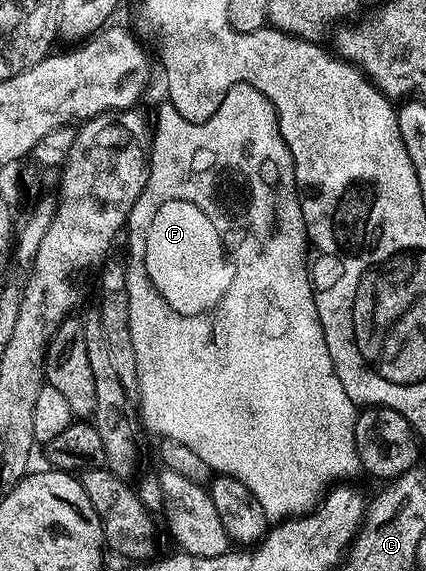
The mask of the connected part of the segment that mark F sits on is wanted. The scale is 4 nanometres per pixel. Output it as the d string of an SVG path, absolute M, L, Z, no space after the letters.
M230 85L230 86L229 86L229 87L228 87L228 90L226 90L226 91L225 91L225 93L224 93L224 98L223 98L223 99L222 99L222 103L221 103L221 104L220 104L220 106L218 106L218 108L216 108L216 109L213 109L213 110L211 110L211 113L210 113L210 116L212 116L212 118L210 118L210 119L209 119L209 121L204 121L204 122L202 122L202 121L203 121L203 120L201 120L201 121L200 121L200 122L199 122L199 123L197 123L197 122L196 122L196 121L187 121L187 120L186 120L186 119L182 119L182 115L178 115L178 111L174 111L174 107L173 107L173 106L172 106L172 105L169 105L169 104L167 104L167 103L164 103L164 104L161 104L161 105L162 105L162 107L161 107L161 109L160 109L160 114L158 114L158 115L157 115L157 117L156 117L156 125L155 125L155 121L154 121L154 132L153 132L153 133L152 133L152 134L151 134L151 137L150 137L150 164L149 164L149 166L148 166L148 182L147 182L147 183L146 183L146 187L145 187L145 188L144 188L144 190L143 190L143 191L142 191L142 195L138 195L138 199L137 199L137 200L136 200L136 202L135 202L135 203L134 203L134 207L133 207L133 208L132 208L132 210L131 210L131 211L130 211L130 215L129 215L129 216L128 216L128 224L127 224L127 226L126 226L126 237L127 237L127 233L128 233L128 257L127 257L127 256L126 256L126 268L127 268L127 271L128 271L128 291L127 291L127 295L128 295L128 298L129 298L129 299L130 299L130 323L129 323L129 324L128 324L128 326L129 326L129 327L130 327L130 335L131 335L131 336L132 336L132 343L133 343L133 345L134 345L134 355L135 355L135 356L136 356L136 359L137 359L137 363L138 363L138 383L139 383L139 384L140 384L140 391L139 391L139 394L138 394L138 412L139 412L139 414L140 414L140 416L141 416L141 418L142 418L142 425L143 425L143 428L144 428L144 429L145 429L145 430L147 430L147 432L148 432L148 429L149 429L149 431L150 431L150 432L152 432L152 433L157 433L157 435L158 435L158 436L157 436L157 438L160 438L160 439L163 439L163 440L165 440L165 441L174 441L174 442L176 442L176 444L177 444L177 445L180 445L180 446L181 446L181 447L182 447L182 448L183 448L183 449L189 449L189 451L190 451L190 452L192 452L192 453L193 453L193 454L194 454L194 455L198 455L198 459L202 459L202 463L206 463L206 464L207 464L207 465L208 465L208 466L210 466L210 468L211 468L211 469L212 469L212 471L213 471L213 474L216 474L216 475L223 475L223 476L226 476L226 477L233 477L233 478L234 478L234 479L236 479L236 480L237 480L237 481L238 481L238 483L242 483L242 484L243 484L243 485L244 485L244 486L246 486L246 488L247 488L247 489L249 489L249 490L250 490L250 492L252 492L252 494L253 494L253 495L254 495L254 499L258 499L258 503L259 503L259 504L260 504L260 506L261 506L261 507L262 507L262 511L263 511L263 512L264 512L264 514L266 514L266 516L268 516L268 518L269 518L269 519L276 519L276 517L280 517L280 518L278 518L278 519L299 519L299 518L301 518L301 517L303 517L303 516L305 516L305 515L307 515L307 514L309 514L309 513L311 513L311 512L313 512L313 510L315 510L315 509L316 509L316 508L317 508L317 506L319 506L319 505L320 505L320 504L321 504L321 501L322 501L322 498L323 498L323 497L324 497L324 496L325 496L325 494L327 494L327 493L328 493L328 492L329 492L329 490L331 490L331 489L332 489L332 488L333 488L333 486L335 486L335 485L336 485L336 484L337 484L337 483L344 483L344 482L347 482L347 481L344 481L344 480L346 480L346 479L347 479L347 477L352 477L352 476L354 476L354 475L355 475L355 473L356 473L356 472L357 472L357 473L358 473L358 474L359 474L359 473L360 473L360 472L361 472L361 469L362 469L362 466L361 466L361 464L360 464L360 456L359 456L359 455L358 455L358 451L357 451L357 450L356 450L356 436L355 436L355 435L354 435L354 427L355 427L355 426L356 426L356 418L357 418L357 416L358 416L358 406L357 406L357 404L356 404L356 402L355 402L355 401L352 401L352 400L351 400L351 399L350 399L350 398L348 398L348 396L347 396L347 395L346 395L346 391L345 391L345 390L344 390L344 388L343 388L343 387L342 387L342 383L341 383L341 382L340 382L340 380L339 380L339 379L338 379L338 375L337 375L337 374L336 374L336 372L335 372L335 371L334 371L334 363L333 363L333 362L332 362L332 360L331 360L331 359L330 359L330 351L329 351L329 350L328 350L328 348L327 348L327 347L326 347L326 339L325 339L325 338L324 338L324 336L323 336L323 335L322 335L322 323L321 323L321 322L320 322L320 320L319 320L319 319L318 319L318 311L317 311L317 310L316 310L316 300L315 300L315 299L314 299L314 295L313 295L313 294L312 294L312 278L311 278L311 276L310 276L310 264L309 264L309 265L308 265L308 253L309 253L309 254L310 254L310 242L309 242L309 240L308 240L308 232L307 232L307 231L306 231L306 227L305 227L305 226L304 226L304 220L303 220L303 219L302 219L302 207L301 207L301 206L300 206L300 195L299 195L299 193L297 193L297 192L296 192L296 172L295 172L295 171L294 171L294 163L293 163L293 162L292 162L292 156L291 156L291 155L290 155L290 151L289 151L289 150L288 150L288 144L286 144L286 143L285 143L285 141L284 141L284 140L283 140L283 139L282 139L282 131L281 131L281 130L280 130L280 120L279 120L279 119L278 119L278 115L277 115L277 114L276 114L276 108L274 108L274 107L273 107L273 105L272 105L272 104L271 104L271 103L270 103L270 99L266 99L266 95L262 95L262 91L258 91L258 90L257 90L257 89L255 89L255 88L254 88L254 87L250 87L250 86L249 86L249 85Z

